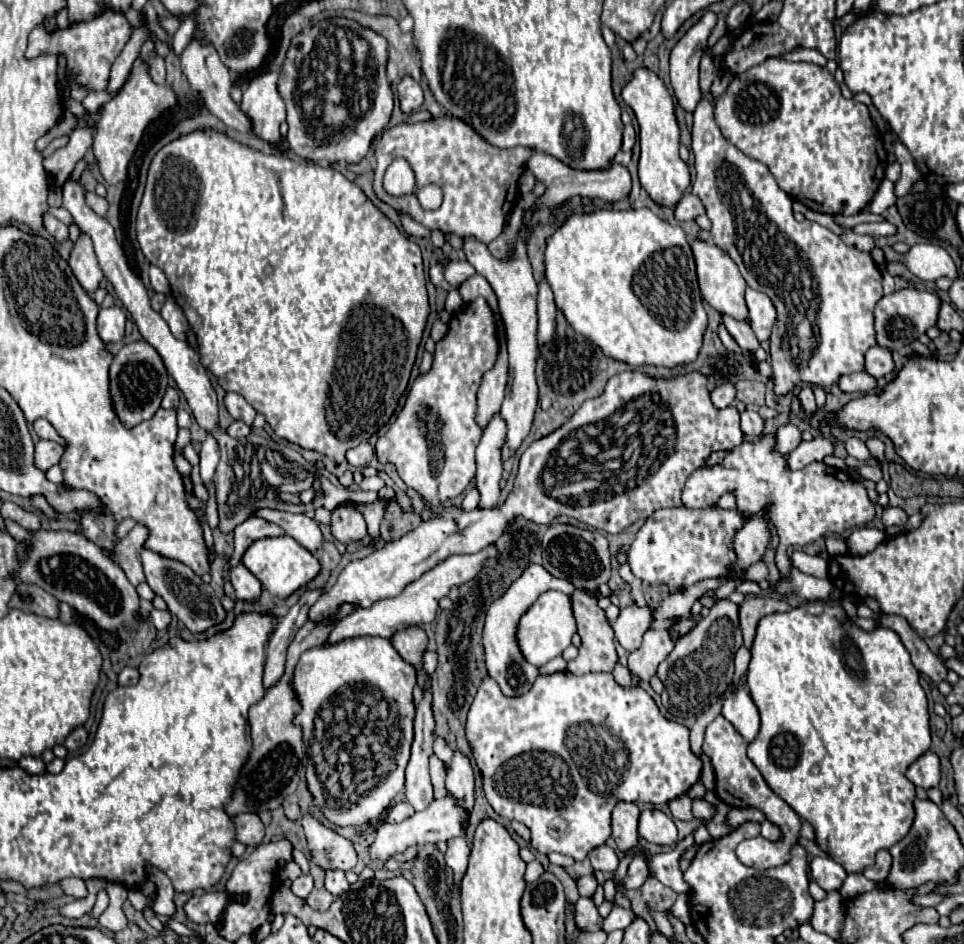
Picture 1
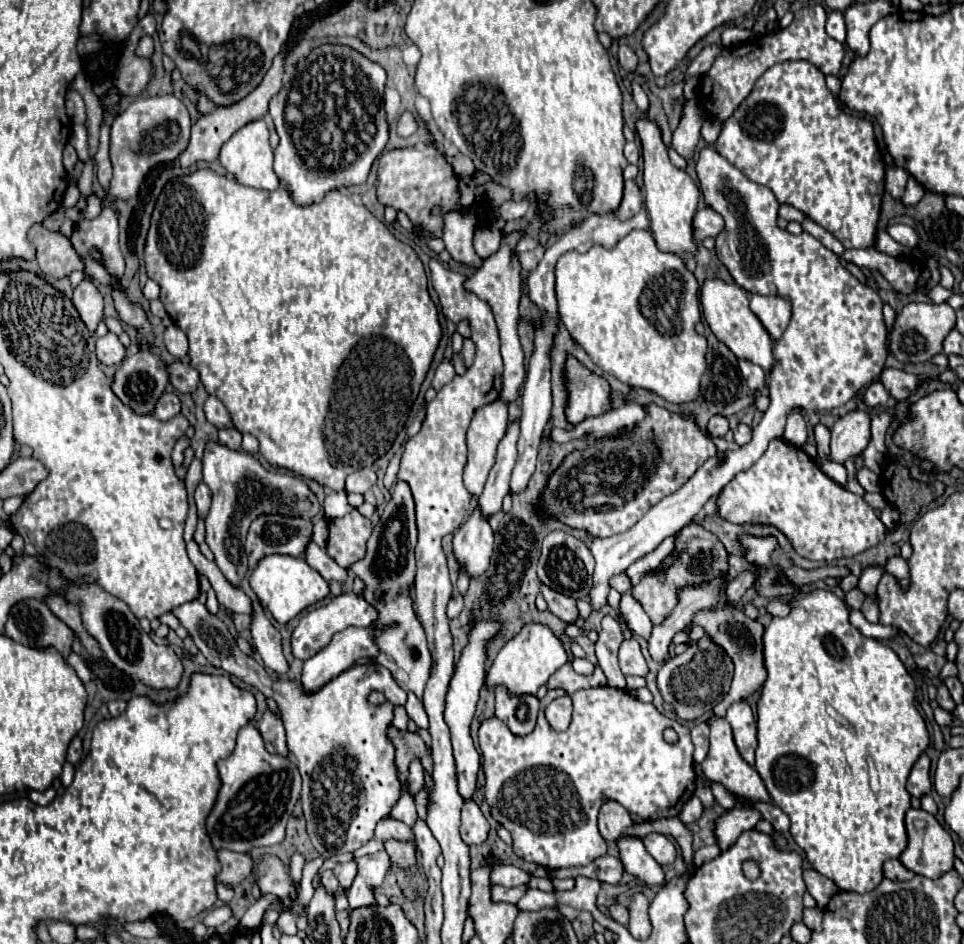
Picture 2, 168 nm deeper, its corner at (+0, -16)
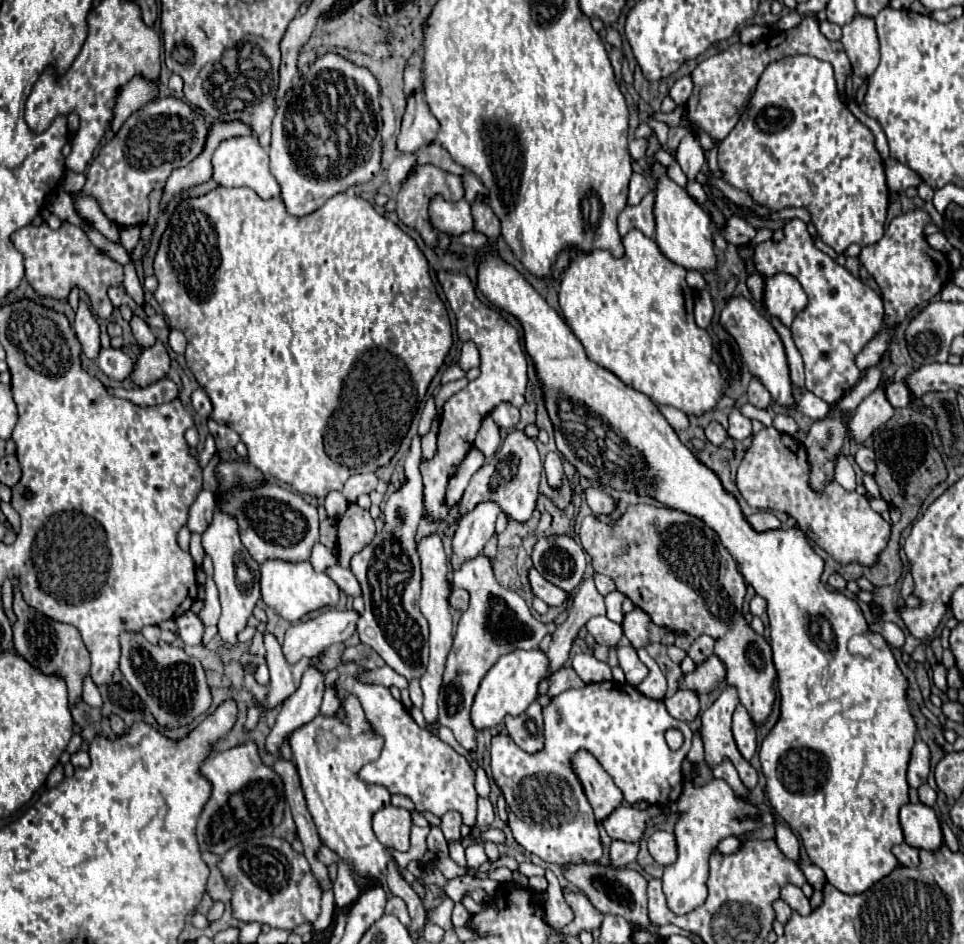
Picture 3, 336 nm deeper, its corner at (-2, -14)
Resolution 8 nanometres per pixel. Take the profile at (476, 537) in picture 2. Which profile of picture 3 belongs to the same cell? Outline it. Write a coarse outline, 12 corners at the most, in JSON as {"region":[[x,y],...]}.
{"region":[[484,554],[454,572],[470,592],[438,722],[476,750],[480,680],[502,654],[538,648],[554,624],[502,588]]}

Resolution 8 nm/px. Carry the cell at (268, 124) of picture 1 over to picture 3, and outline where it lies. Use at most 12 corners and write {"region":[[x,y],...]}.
{"region":[[256,136],[222,140],[212,178],[248,186],[264,200],[280,196],[268,152]]}

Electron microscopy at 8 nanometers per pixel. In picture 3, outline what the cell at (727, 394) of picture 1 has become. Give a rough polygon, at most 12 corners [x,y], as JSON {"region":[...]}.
{"region":[[710,422],[704,428],[706,438],[714,446],[728,438],[718,422]]}

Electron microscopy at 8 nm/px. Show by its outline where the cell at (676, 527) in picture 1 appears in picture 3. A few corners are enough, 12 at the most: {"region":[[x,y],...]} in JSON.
{"region":[[594,574],[602,596],[614,592],[614,582],[604,574]]}

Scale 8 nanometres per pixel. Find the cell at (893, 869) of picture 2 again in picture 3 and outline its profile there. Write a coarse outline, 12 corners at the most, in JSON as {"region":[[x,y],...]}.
{"region":[[898,844],[892,852],[902,866],[918,866],[918,848]]}

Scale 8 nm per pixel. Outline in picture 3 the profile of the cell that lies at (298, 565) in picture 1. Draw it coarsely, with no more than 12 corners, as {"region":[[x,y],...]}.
{"region":[[266,560],[262,600],[288,622],[336,606],[340,590],[310,562]]}

